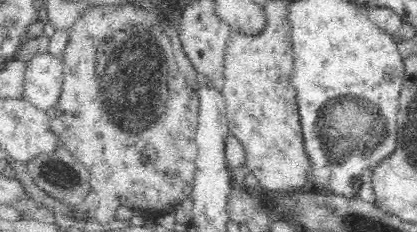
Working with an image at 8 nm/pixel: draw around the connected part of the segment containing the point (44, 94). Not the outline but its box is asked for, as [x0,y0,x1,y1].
[23,50,62,110]

